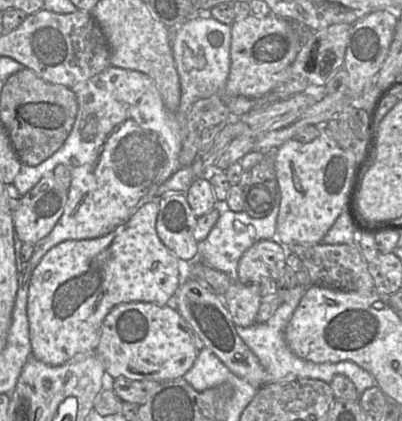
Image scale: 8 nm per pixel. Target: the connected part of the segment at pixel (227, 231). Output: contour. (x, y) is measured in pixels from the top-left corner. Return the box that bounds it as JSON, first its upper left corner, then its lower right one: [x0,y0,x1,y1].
[198,185,281,277]

